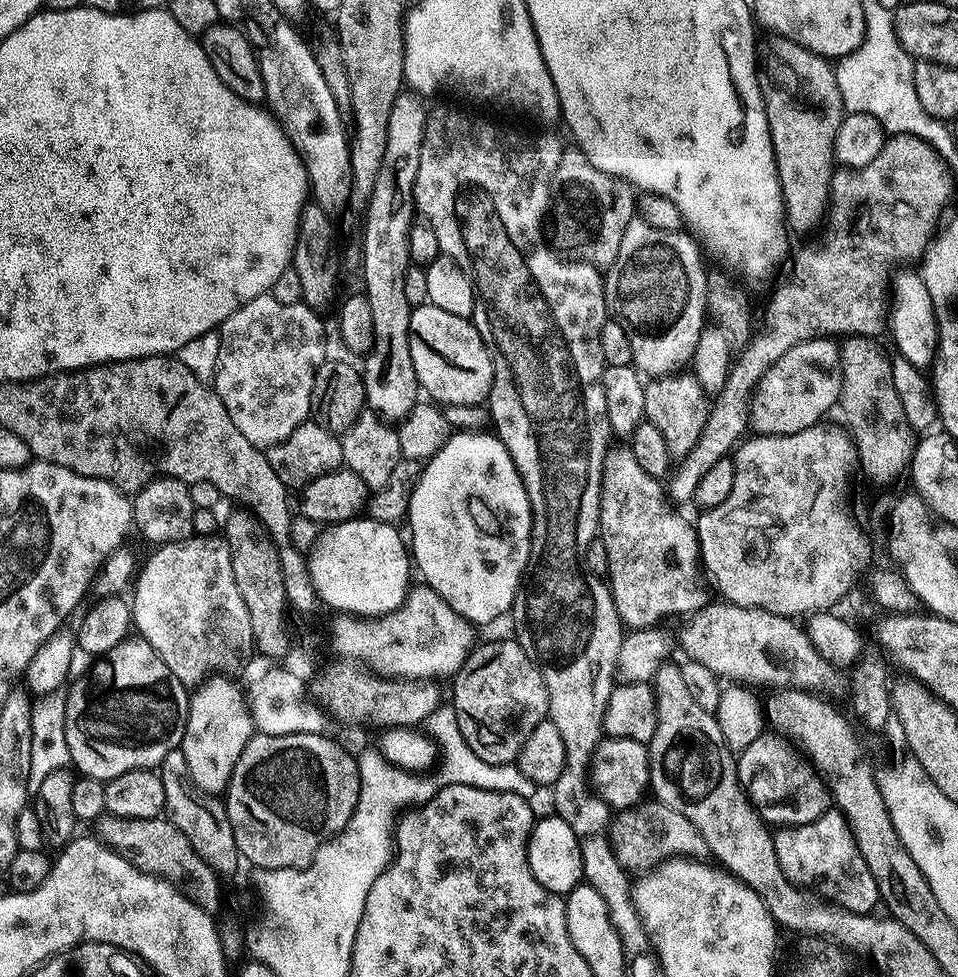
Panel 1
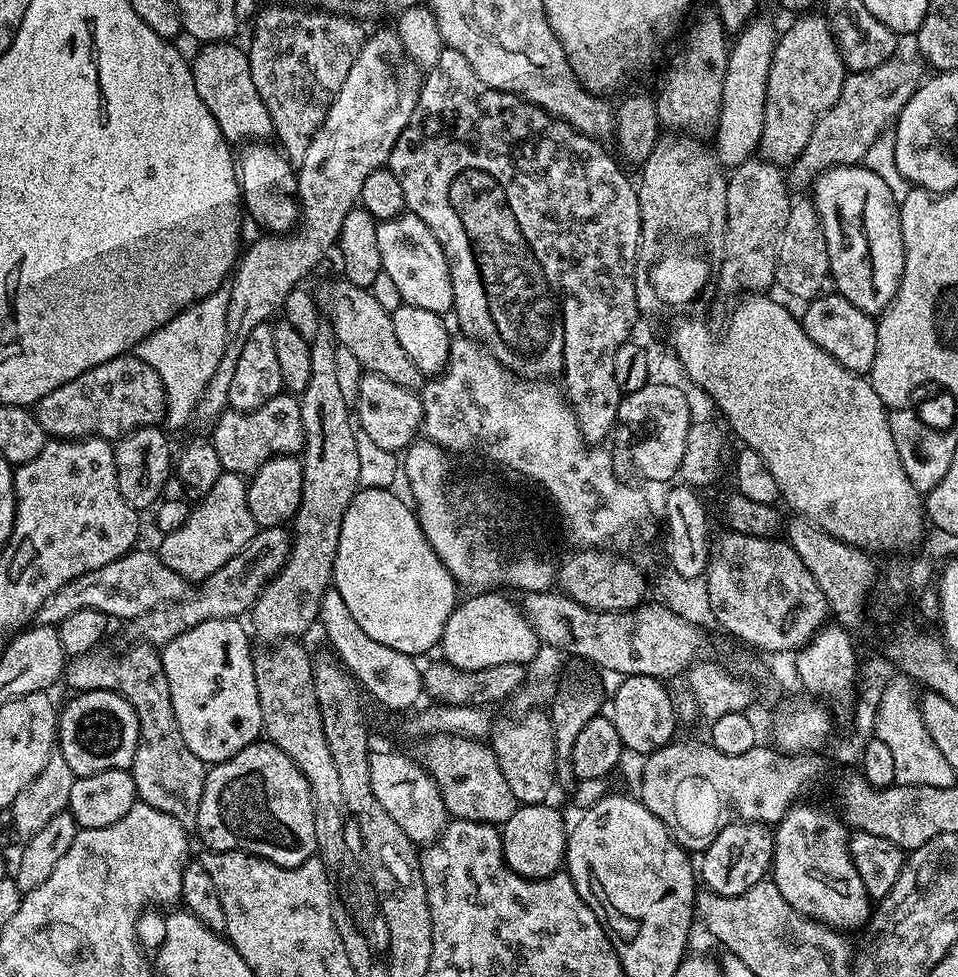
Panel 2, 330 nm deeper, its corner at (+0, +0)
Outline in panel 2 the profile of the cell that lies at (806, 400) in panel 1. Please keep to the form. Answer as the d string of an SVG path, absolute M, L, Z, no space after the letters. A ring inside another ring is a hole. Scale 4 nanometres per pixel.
M821 294L807 305L802 315L802 323L806 334L826 354L830 354L846 370L857 374L868 374L872 371L874 354L876 353L876 320L867 316L854 302L839 294Z

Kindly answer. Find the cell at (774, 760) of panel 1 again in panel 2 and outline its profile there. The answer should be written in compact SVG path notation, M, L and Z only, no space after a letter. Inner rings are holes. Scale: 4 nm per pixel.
M737 822L726 826L698 860L698 876L703 887L719 896L737 896L769 875L774 836L765 825ZM701 859L701 860L700 860Z

